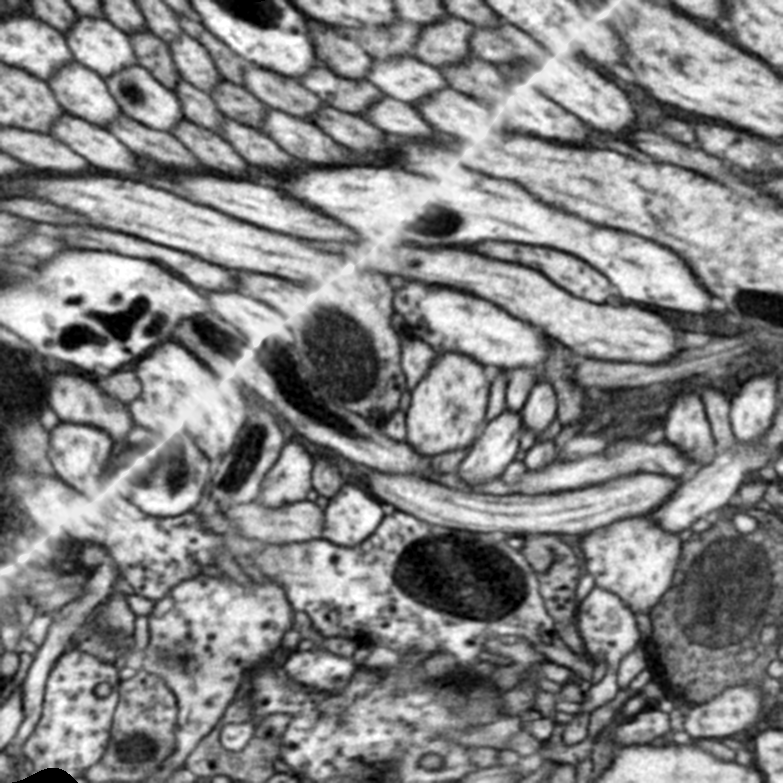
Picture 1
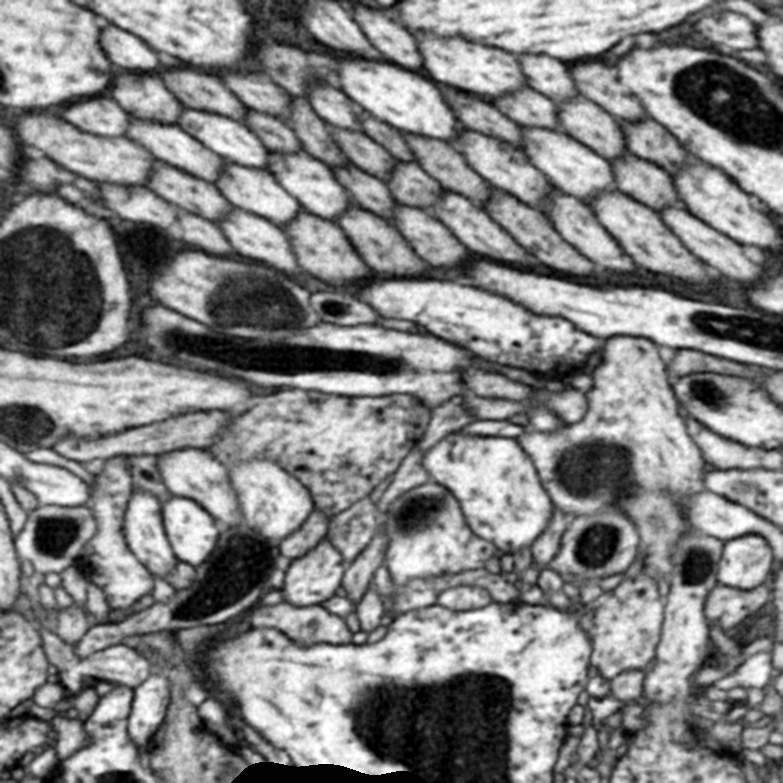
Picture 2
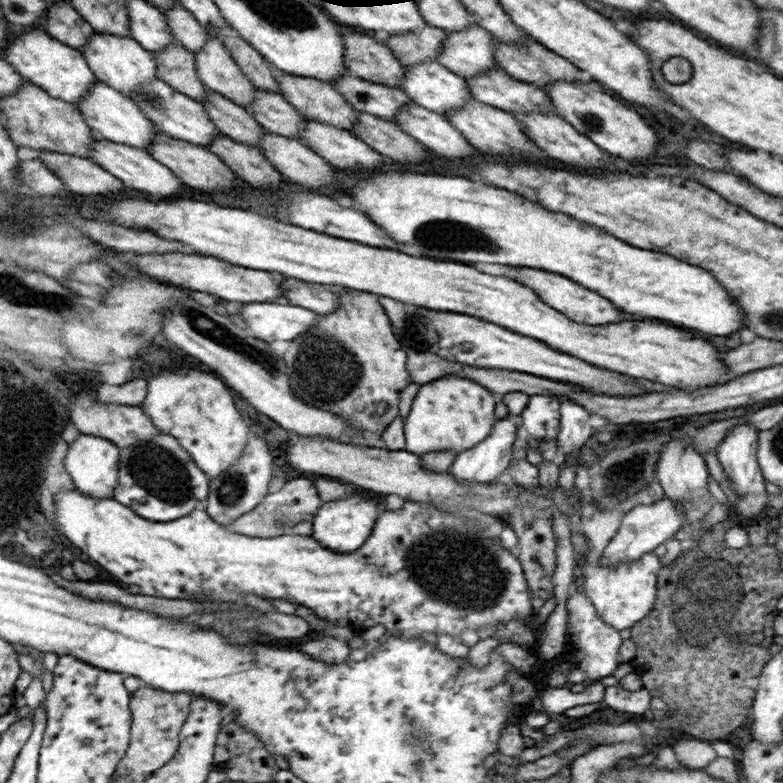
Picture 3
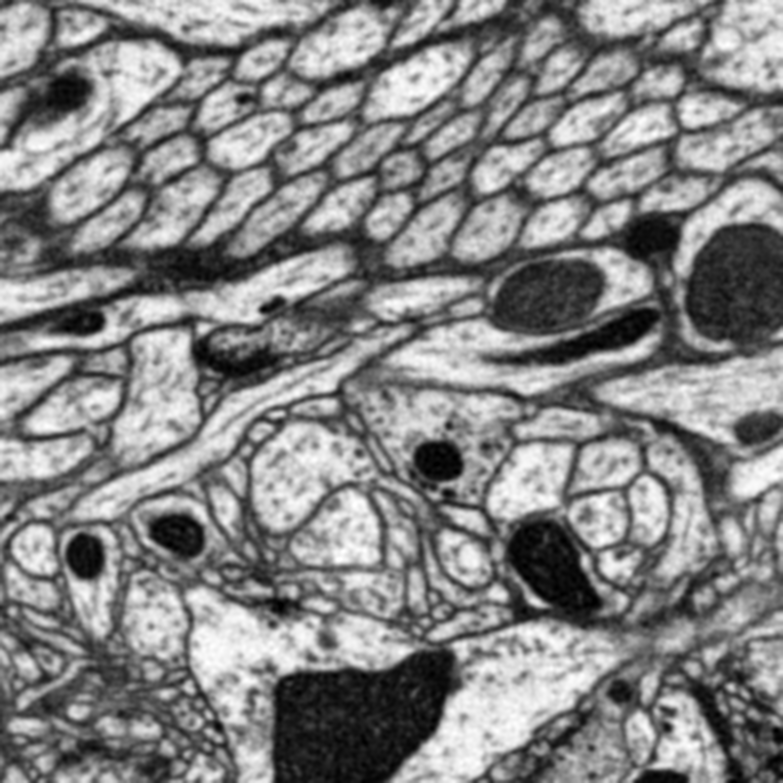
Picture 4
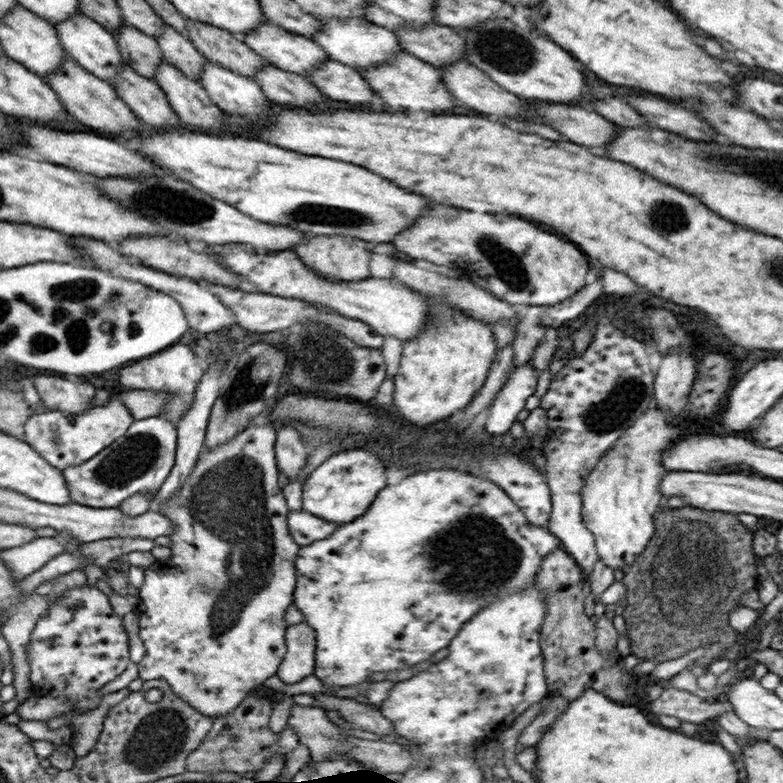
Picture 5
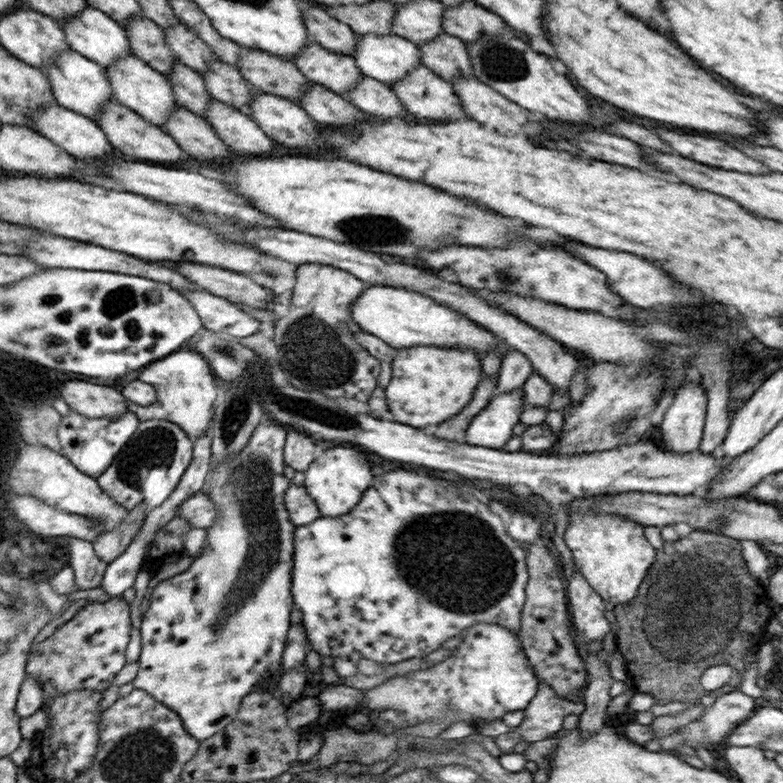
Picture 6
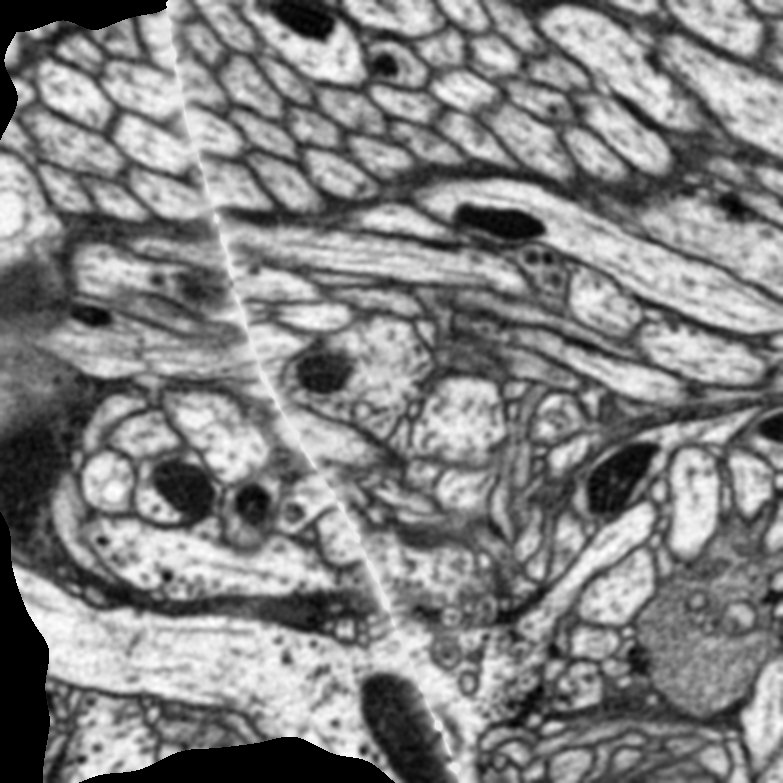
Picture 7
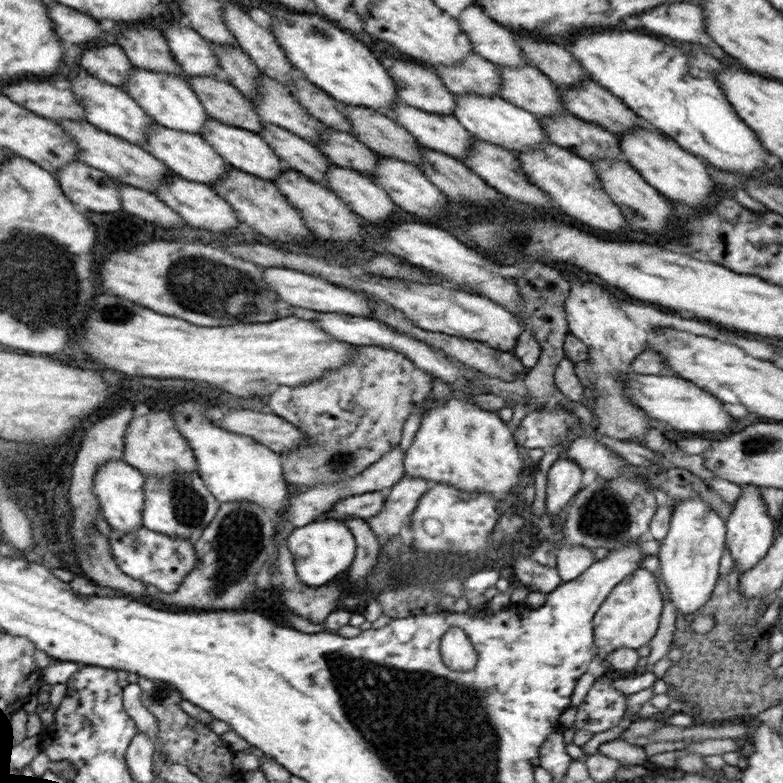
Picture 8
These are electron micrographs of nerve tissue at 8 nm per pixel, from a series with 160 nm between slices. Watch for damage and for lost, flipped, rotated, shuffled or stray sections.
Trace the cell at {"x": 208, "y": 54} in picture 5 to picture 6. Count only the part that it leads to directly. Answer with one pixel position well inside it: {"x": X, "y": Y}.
{"x": 275, "y": 74}

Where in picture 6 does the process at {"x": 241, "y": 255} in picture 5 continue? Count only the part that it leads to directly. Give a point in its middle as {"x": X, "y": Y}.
{"x": 404, "y": 321}

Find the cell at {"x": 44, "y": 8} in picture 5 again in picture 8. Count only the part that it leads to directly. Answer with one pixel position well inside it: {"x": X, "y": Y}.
{"x": 167, "y": 99}

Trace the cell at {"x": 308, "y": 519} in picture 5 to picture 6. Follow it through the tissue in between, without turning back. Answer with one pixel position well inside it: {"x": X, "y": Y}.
{"x": 299, "y": 504}

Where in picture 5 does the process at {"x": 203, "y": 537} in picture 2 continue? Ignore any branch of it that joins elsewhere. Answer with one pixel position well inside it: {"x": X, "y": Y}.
{"x": 140, "y": 462}

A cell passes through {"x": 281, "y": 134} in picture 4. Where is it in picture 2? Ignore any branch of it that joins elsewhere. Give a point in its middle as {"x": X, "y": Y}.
{"x": 572, "y": 168}

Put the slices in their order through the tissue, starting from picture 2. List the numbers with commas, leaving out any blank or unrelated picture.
2, 4, 8, 7, 3, 1, 6, 5

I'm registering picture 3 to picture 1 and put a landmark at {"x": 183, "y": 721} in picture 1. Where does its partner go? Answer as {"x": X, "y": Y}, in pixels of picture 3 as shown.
{"x": 195, "y": 725}

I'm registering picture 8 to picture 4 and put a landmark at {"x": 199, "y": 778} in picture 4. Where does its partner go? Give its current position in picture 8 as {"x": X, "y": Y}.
{"x": 583, "y": 778}

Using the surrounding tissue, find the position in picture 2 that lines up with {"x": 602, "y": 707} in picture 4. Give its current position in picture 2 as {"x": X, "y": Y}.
{"x": 180, "y": 707}

